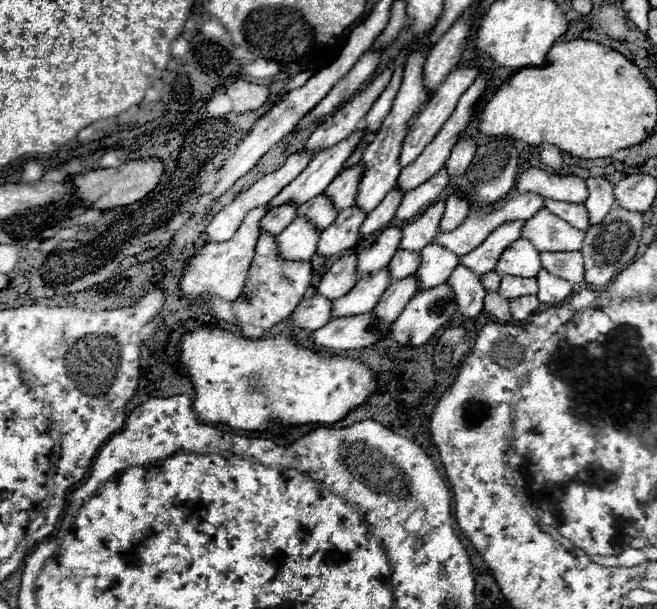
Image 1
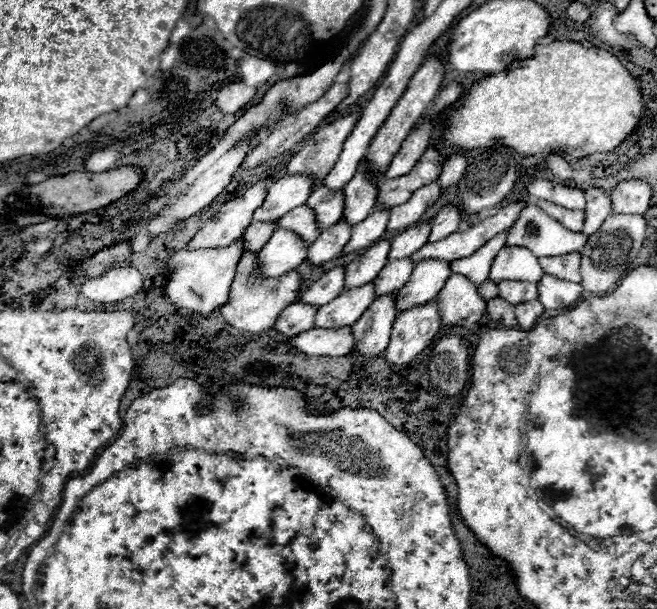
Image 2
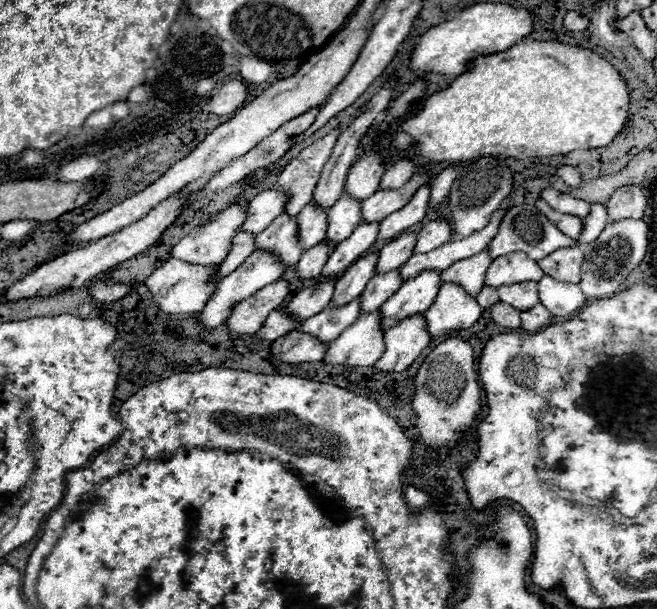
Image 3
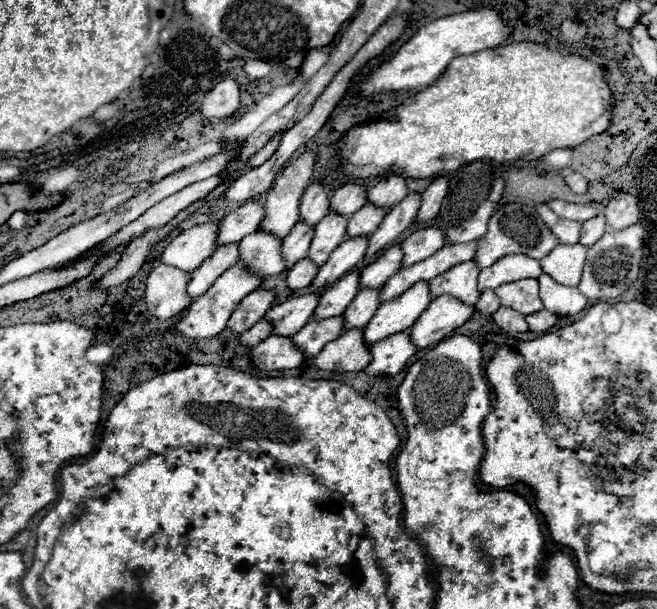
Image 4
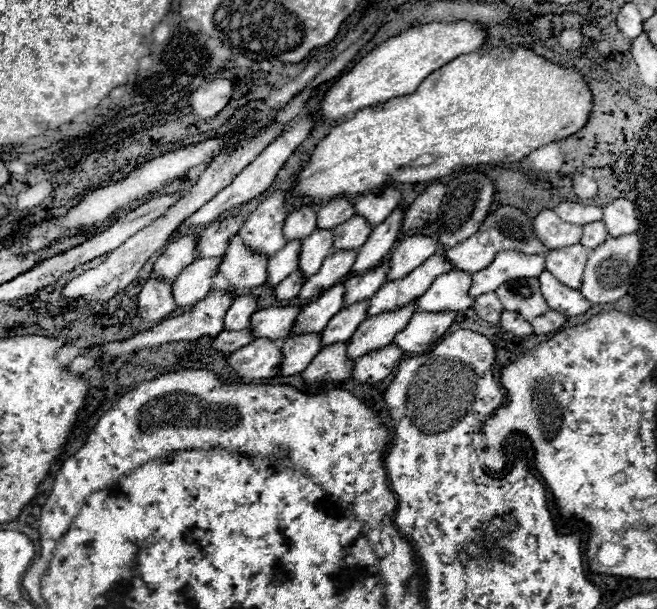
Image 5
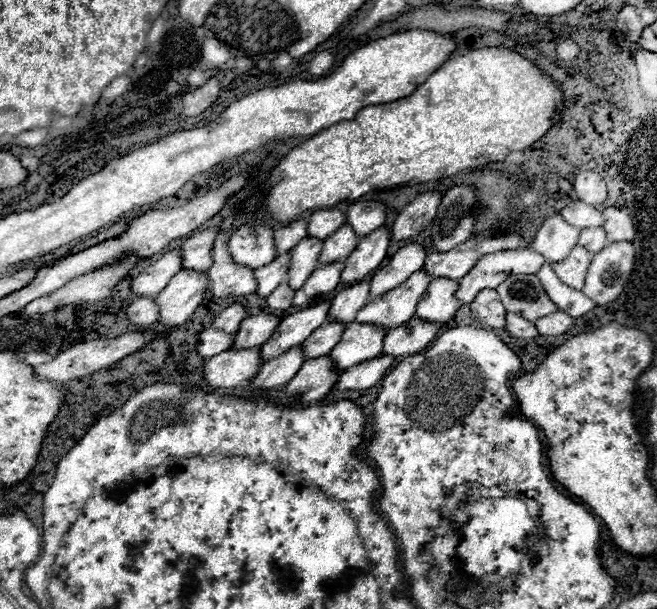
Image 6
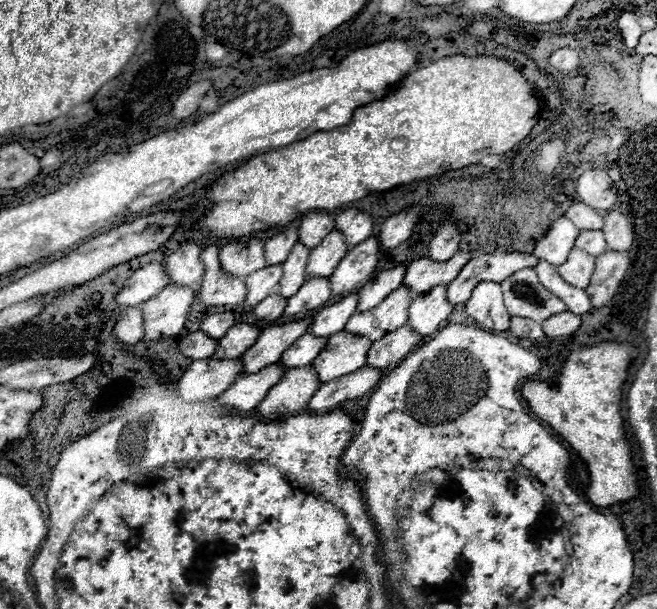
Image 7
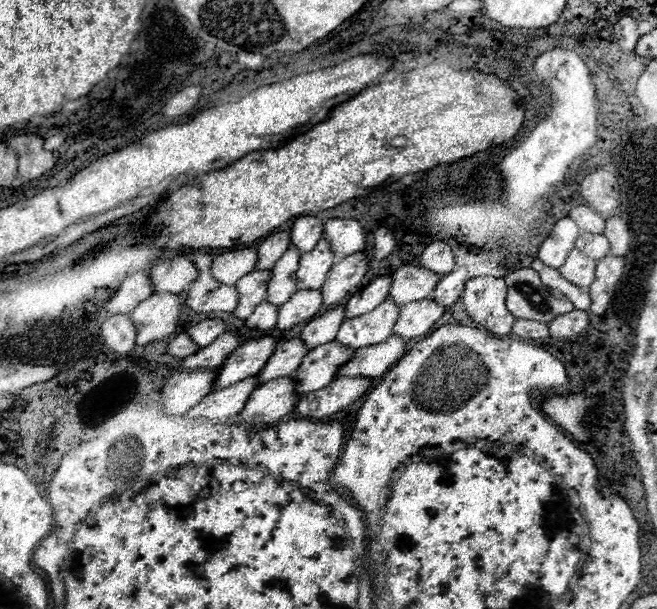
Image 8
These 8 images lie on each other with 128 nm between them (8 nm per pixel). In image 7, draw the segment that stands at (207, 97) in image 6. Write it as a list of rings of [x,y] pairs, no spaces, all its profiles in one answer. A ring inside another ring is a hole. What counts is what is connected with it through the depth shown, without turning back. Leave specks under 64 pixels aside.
[[[206,80],[206,82],[196,82],[192,86],[188,86],[180,96],[178,100],[174,102],[174,108],[172,108],[172,114],[176,118],[188,118],[192,116],[198,106],[200,106],[200,100],[204,98],[204,94],[212,88],[212,82]]]

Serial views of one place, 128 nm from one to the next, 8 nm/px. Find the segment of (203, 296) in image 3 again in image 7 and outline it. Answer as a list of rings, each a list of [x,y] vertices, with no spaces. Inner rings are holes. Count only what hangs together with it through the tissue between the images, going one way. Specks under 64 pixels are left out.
[[[124,308],[114,326],[114,334],[118,340],[126,344],[136,344],[144,338],[144,316],[142,308]]]

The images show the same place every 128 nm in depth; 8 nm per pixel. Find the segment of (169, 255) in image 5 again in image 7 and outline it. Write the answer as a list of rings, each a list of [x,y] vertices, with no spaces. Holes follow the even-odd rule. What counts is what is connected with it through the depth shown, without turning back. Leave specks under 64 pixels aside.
[[[152,262],[140,270],[136,270],[116,296],[116,302],[122,308],[140,306],[146,300],[154,298],[164,286],[168,286],[168,274],[162,262]]]

